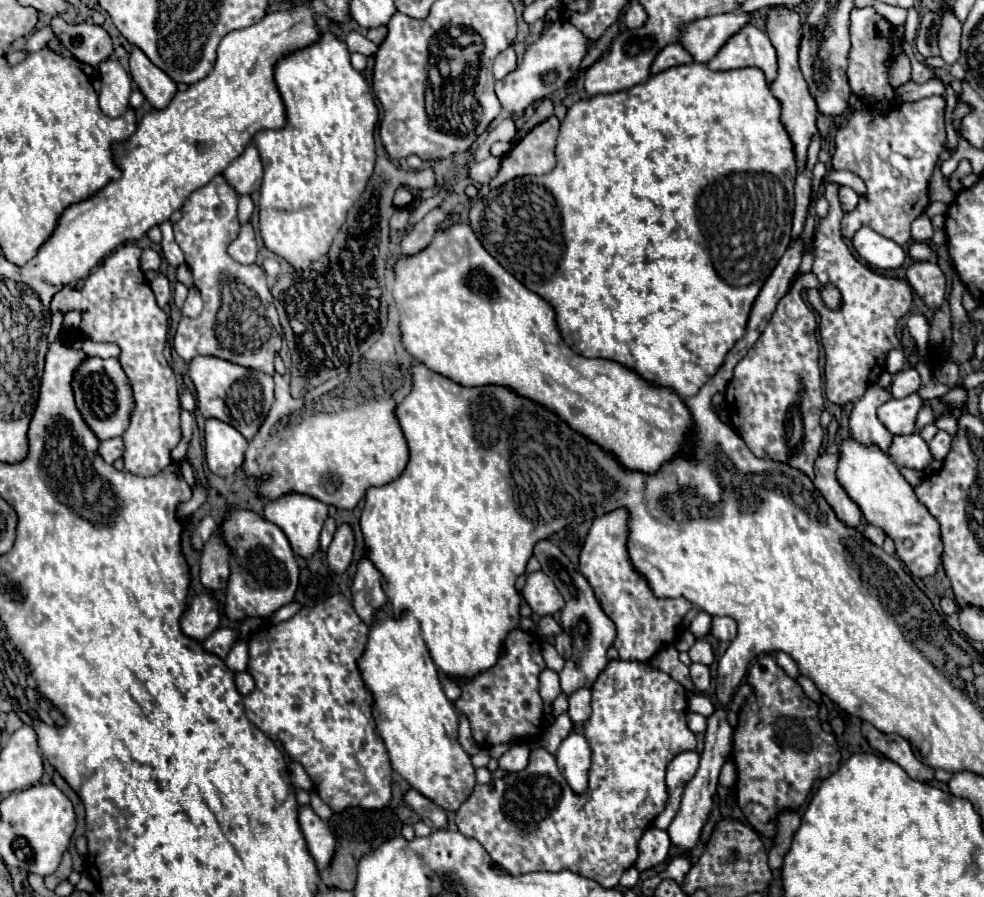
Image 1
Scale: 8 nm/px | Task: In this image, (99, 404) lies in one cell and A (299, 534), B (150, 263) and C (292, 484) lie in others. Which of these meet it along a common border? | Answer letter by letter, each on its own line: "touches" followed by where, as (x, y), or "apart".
A: apart
B: apart
C: apart

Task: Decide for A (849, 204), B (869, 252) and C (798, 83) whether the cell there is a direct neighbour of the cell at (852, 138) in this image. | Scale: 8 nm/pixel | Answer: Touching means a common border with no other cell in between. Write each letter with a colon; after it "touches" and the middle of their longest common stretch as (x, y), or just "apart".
A: touches (854, 207)
B: touches (880, 234)
C: apart

